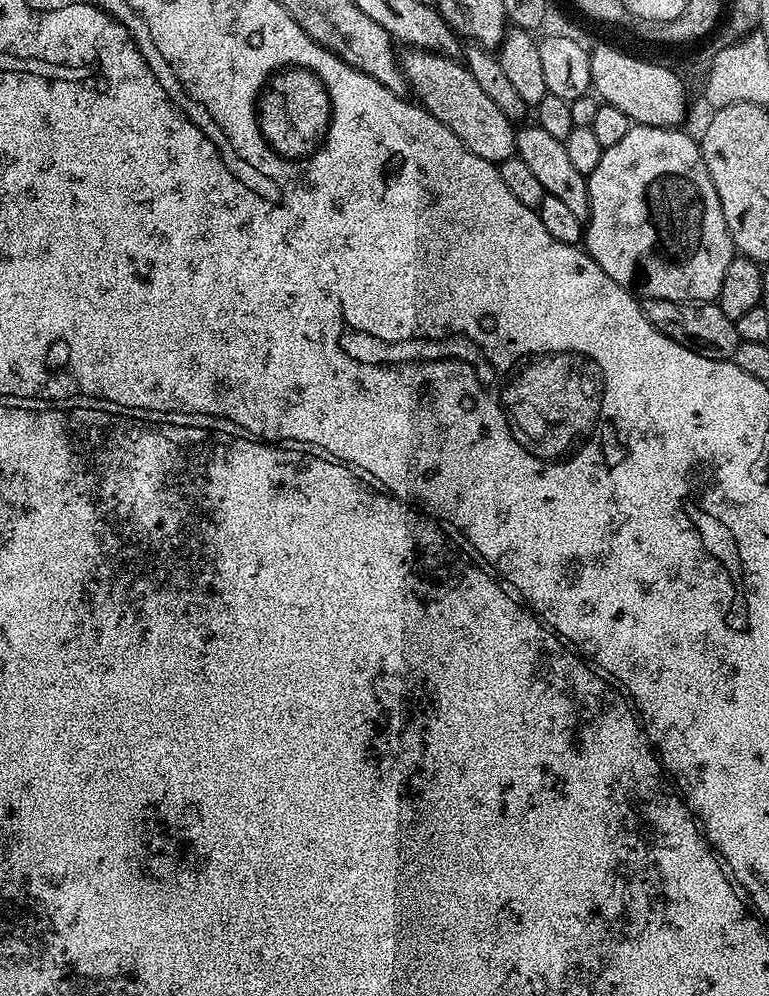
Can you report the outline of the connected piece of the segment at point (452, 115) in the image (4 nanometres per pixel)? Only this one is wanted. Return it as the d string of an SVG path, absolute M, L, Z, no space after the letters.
M405 51L402 56L402 71L407 87L412 88L411 95L426 109L446 130L450 130L478 158L499 166L503 160L516 155L516 128L513 121L498 110L481 88L474 82L474 74L459 59L440 56L437 52Z

